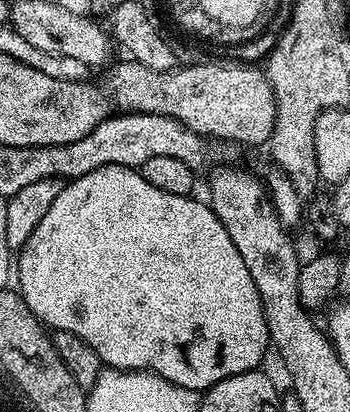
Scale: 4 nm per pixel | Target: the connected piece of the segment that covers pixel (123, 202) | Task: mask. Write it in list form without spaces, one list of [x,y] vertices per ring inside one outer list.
[[[105,165],[96,171],[88,171],[88,175],[67,180],[60,195],[56,195],[56,203],[48,207],[48,215],[40,219],[40,227],[32,231],[32,239],[28,239],[26,246],[17,254],[17,288],[43,325],[54,331],[66,329],[74,336],[84,339],[84,343],[88,343],[88,347],[96,351],[103,366],[111,369],[155,373],[180,387],[199,391],[210,389],[232,375],[257,369],[263,364],[262,356],[270,345],[270,332],[264,319],[262,300],[256,291],[256,283],[252,283],[252,275],[248,275],[248,267],[244,267],[244,259],[240,259],[236,243],[232,243],[228,231],[224,231],[224,223],[220,223],[220,219],[205,200],[194,200],[193,196],[168,195],[168,191],[152,187],[152,183],[148,183],[148,179],[144,179],[137,168],[125,165]]]

